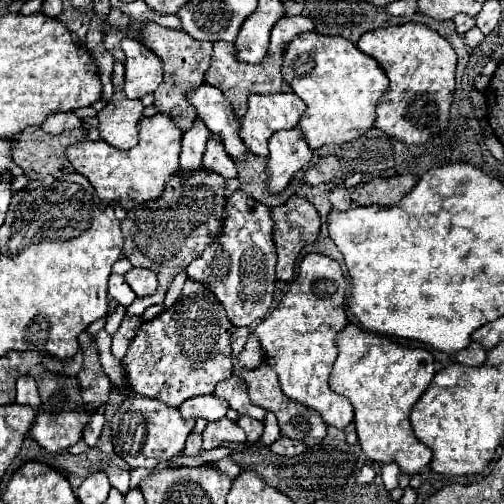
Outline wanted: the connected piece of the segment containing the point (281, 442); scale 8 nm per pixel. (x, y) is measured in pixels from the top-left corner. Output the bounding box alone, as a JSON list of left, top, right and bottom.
[271,436,307,456]

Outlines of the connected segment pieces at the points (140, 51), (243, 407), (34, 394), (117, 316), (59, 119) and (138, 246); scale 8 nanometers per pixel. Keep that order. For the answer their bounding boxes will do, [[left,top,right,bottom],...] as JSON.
[[121,38,163,98],[215,376,265,422],[17,376,41,408],[104,304,126,336],[41,112,81,134],[121,170,225,318]]

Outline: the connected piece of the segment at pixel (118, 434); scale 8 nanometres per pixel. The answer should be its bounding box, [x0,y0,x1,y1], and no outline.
[111,396,195,468]

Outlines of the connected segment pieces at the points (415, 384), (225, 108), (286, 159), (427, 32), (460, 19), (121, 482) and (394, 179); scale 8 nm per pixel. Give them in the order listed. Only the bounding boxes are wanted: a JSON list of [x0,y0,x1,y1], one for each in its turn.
[[329,324,435,476],[185,82,247,158],[267,128,311,194],[357,22,457,144],[453,14,475,34],[105,466,129,494],[351,174,417,206]]

